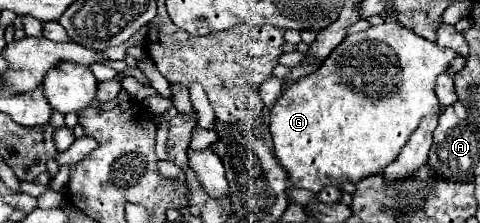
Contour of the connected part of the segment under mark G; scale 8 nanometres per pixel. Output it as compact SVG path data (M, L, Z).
M391 20L365 32L347 36L327 56L321 68L287 86L271 108L269 132L273 136L273 150L295 186L287 190L287 196L305 206L309 200L315 200L315 194L311 192L319 192L329 184L337 188L341 188L345 182L357 184L359 180L381 172L391 160L395 160L403 144L419 126L419 120L439 110L435 96L435 78L447 70L453 58L455 52L449 48L439 48L435 42L415 36L399 22Z

